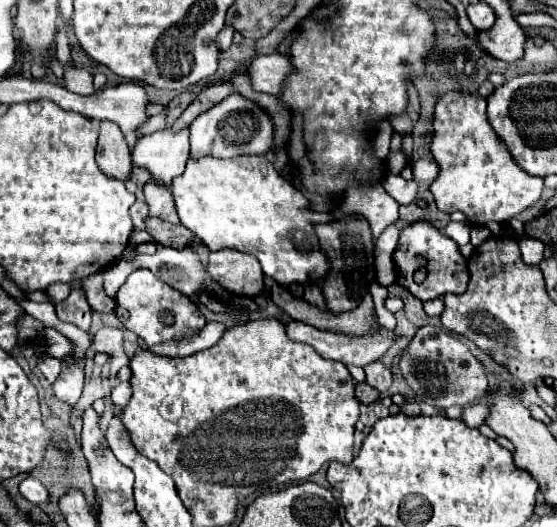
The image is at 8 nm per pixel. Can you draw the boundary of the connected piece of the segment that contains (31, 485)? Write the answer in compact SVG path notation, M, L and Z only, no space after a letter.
M30 476L24 482L20 482L20 494L34 504L48 502L48 492L44 490L44 486L36 478L30 478Z

